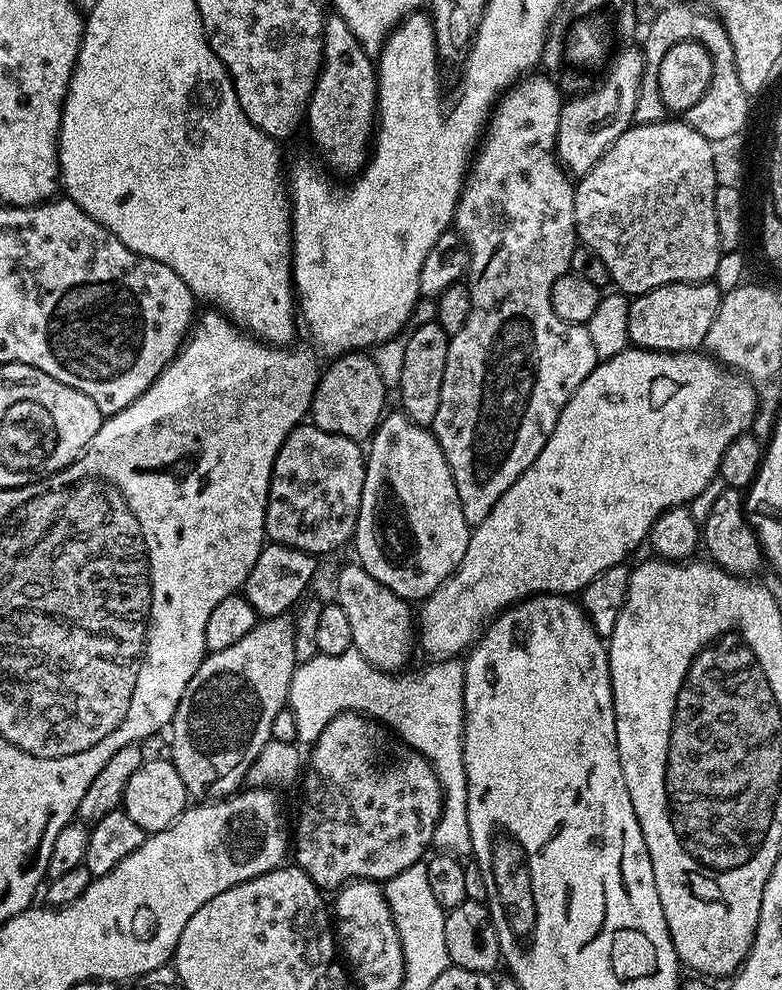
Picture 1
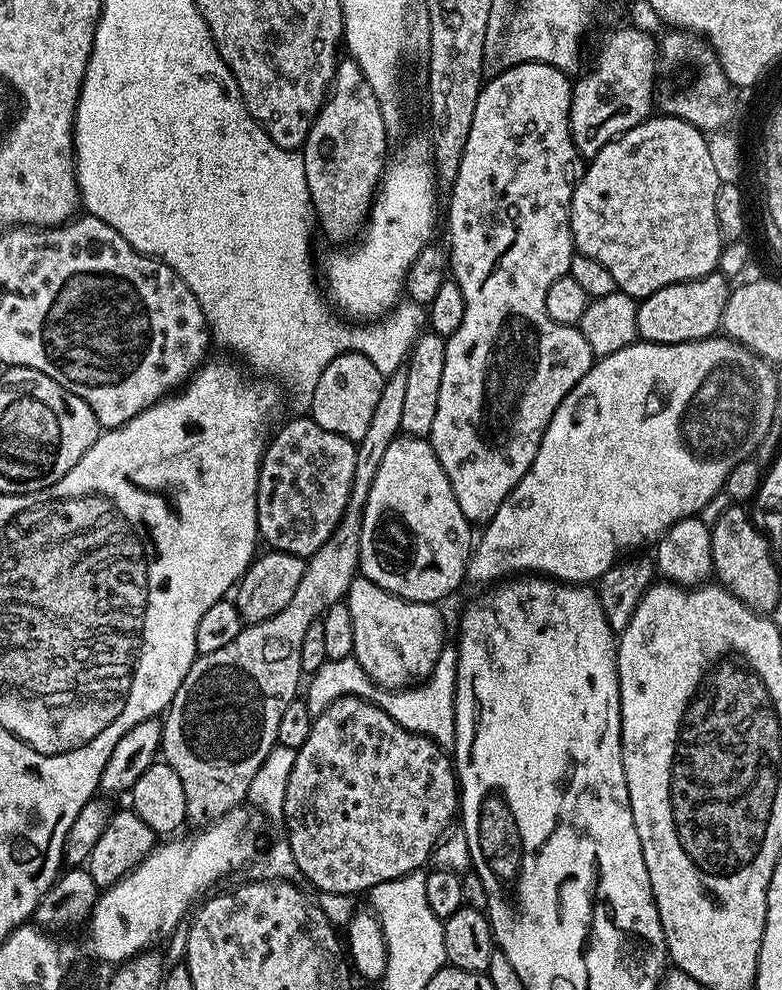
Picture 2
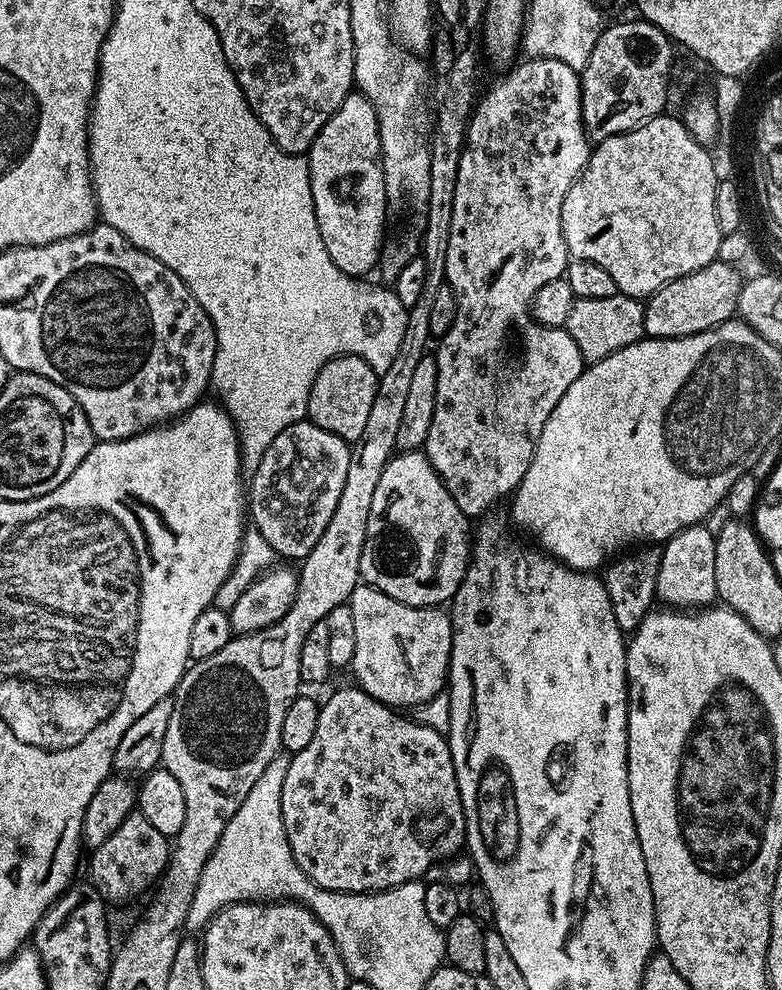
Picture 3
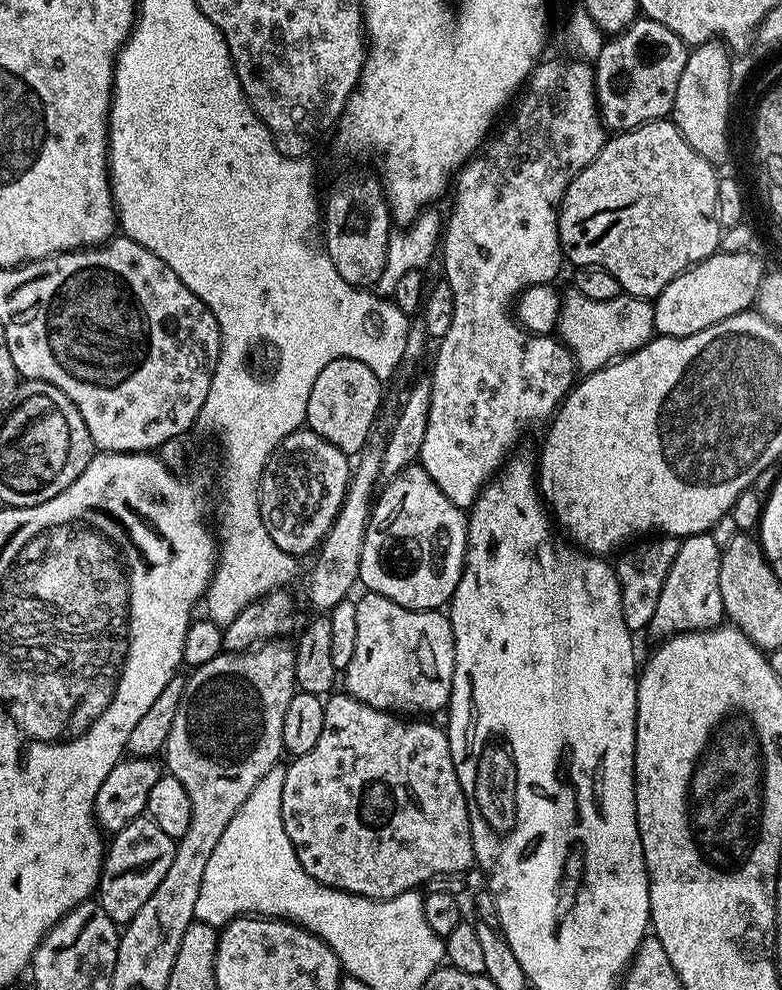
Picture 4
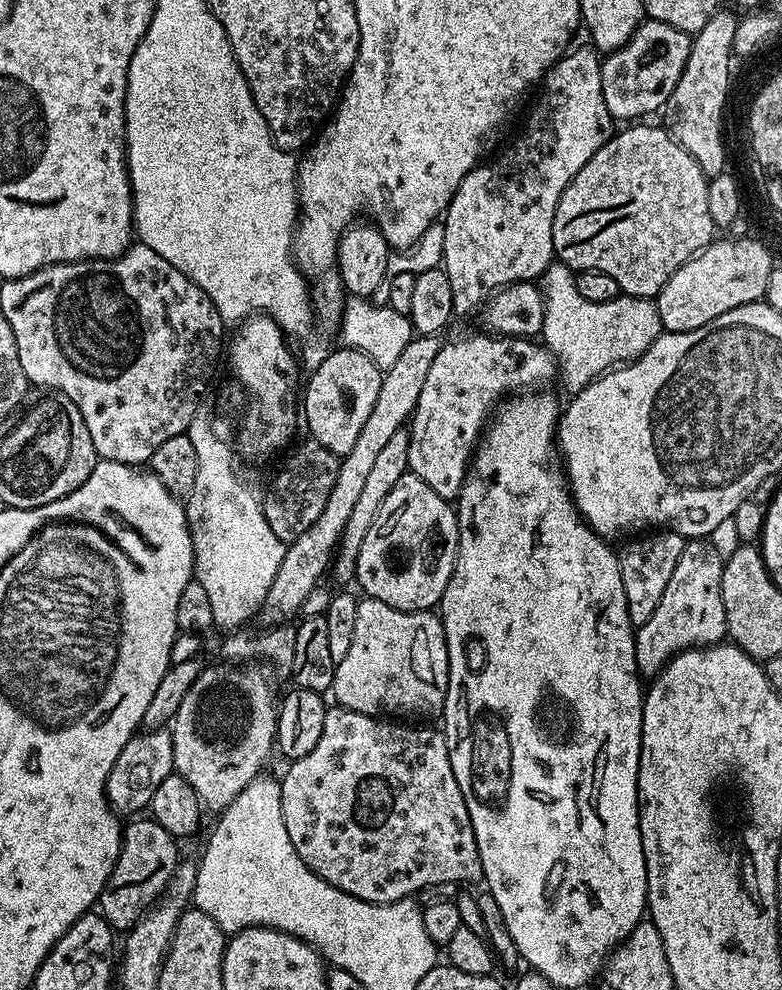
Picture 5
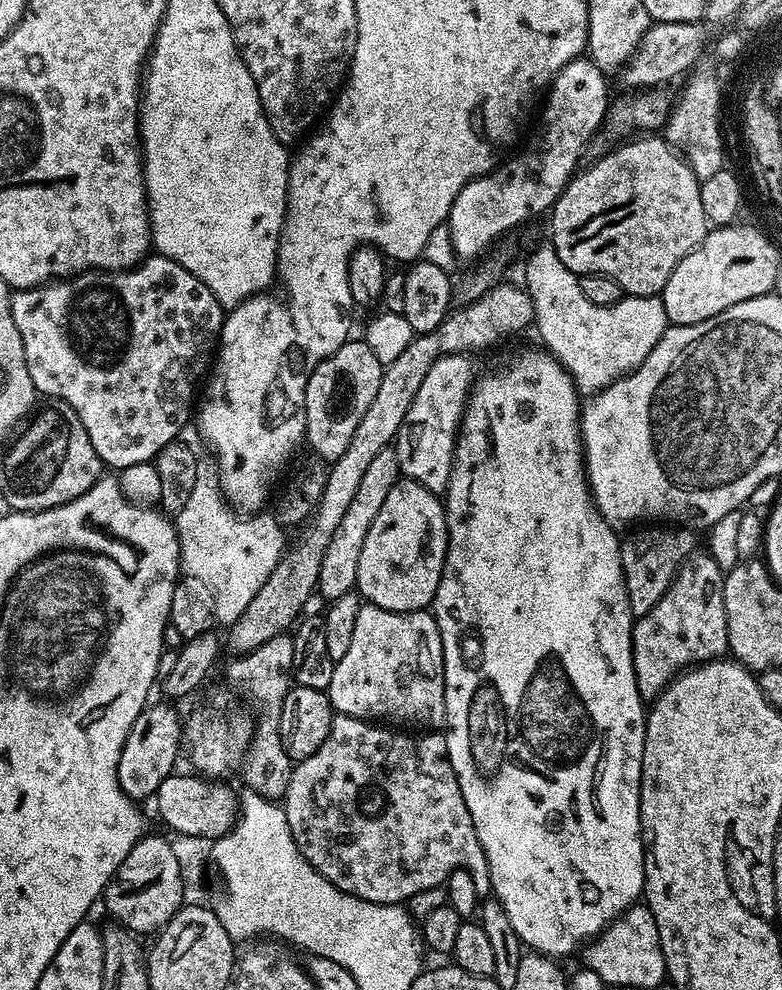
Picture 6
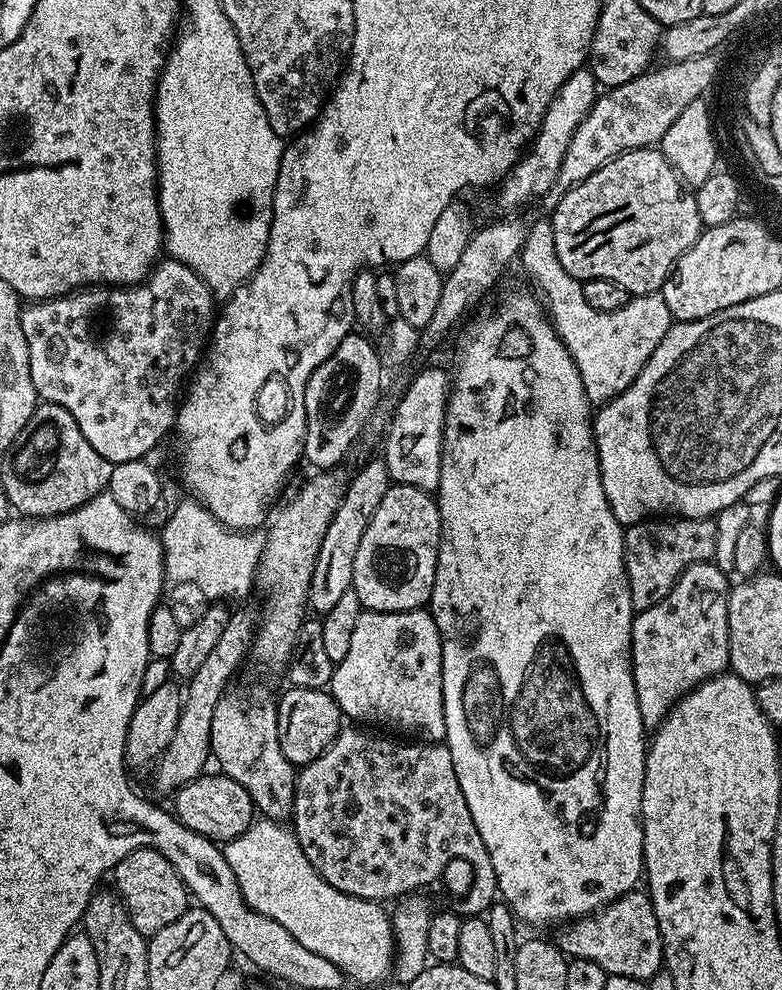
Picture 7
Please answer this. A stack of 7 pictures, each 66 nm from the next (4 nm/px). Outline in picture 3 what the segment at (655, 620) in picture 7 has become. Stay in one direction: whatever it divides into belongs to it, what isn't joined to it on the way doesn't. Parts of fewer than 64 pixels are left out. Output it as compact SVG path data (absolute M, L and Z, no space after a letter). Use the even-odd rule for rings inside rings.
M695 524L663 541L656 594L659 603L680 610L699 610L717 603L714 578L716 537L704 524Z

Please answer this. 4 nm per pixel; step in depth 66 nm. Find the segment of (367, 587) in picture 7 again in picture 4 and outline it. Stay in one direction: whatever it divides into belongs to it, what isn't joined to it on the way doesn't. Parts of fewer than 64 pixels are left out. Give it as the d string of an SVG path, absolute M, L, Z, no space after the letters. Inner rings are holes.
M419 466L403 468L393 480L387 481L379 489L370 508L368 529L364 535L364 545L360 555L361 585L370 592L377 592L398 606L406 606L415 612L440 610L451 601L454 590L464 569L464 555L468 549L468 526L465 513Z

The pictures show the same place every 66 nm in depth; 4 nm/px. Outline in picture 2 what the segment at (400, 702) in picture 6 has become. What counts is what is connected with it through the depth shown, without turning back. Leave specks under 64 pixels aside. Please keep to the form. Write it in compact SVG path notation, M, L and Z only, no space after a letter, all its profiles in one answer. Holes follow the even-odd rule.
M357 575L348 587L346 603L354 622L352 655L366 674L380 688L411 688L425 680L434 670L440 651L446 647L444 620L436 604L404 600Z

